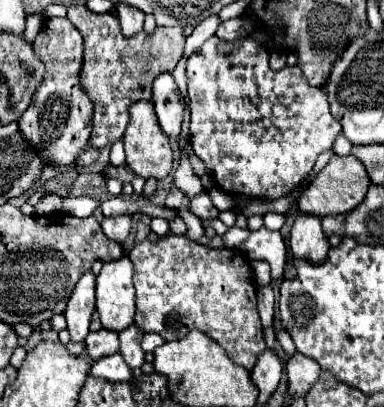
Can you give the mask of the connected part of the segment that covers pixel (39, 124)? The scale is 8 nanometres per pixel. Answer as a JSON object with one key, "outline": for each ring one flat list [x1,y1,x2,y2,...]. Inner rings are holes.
{"outline":[[49,19,43,23,37,39,33,41,35,55,45,63,45,79,37,87,33,95,33,103,29,111,19,119,19,131,27,139,27,143,35,145,37,155,51,167,65,167,77,159,77,155,87,145,91,133,91,117,93,105,85,91,79,87,79,71,83,57,83,37,73,27,73,23,65,19]]}

